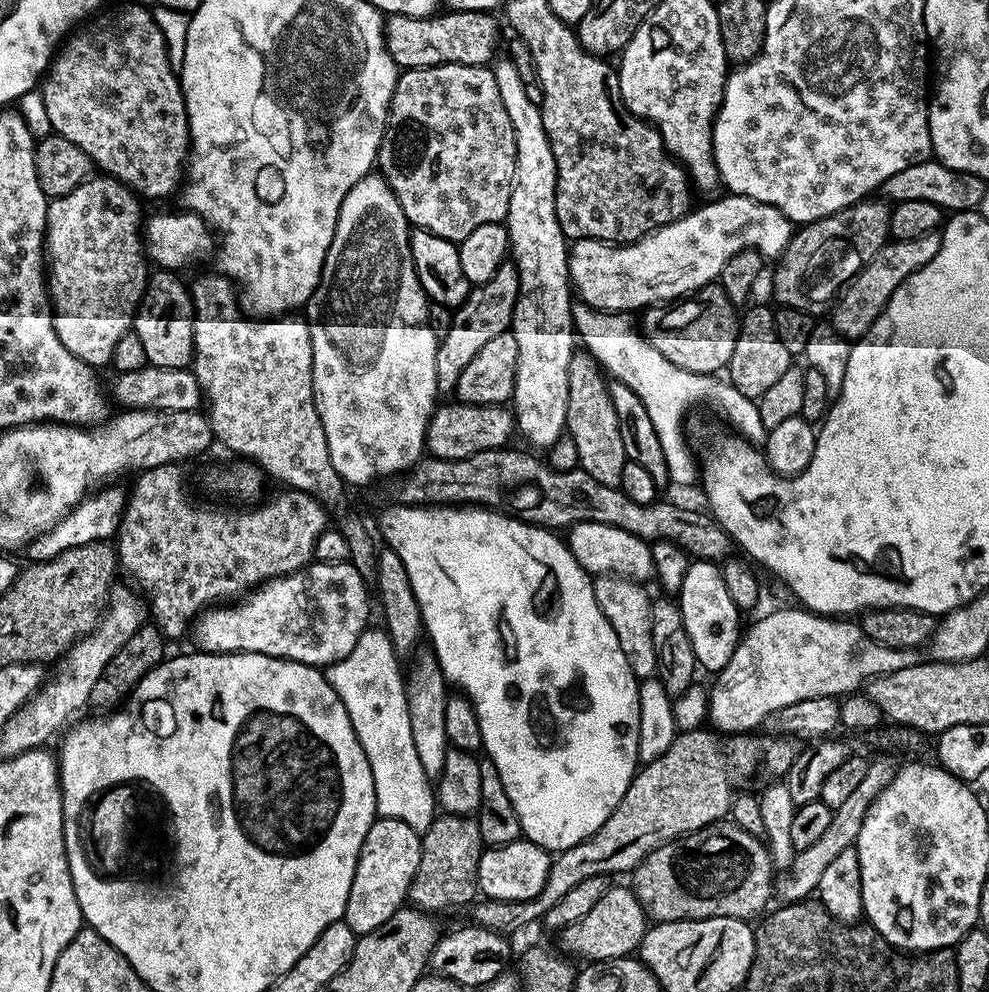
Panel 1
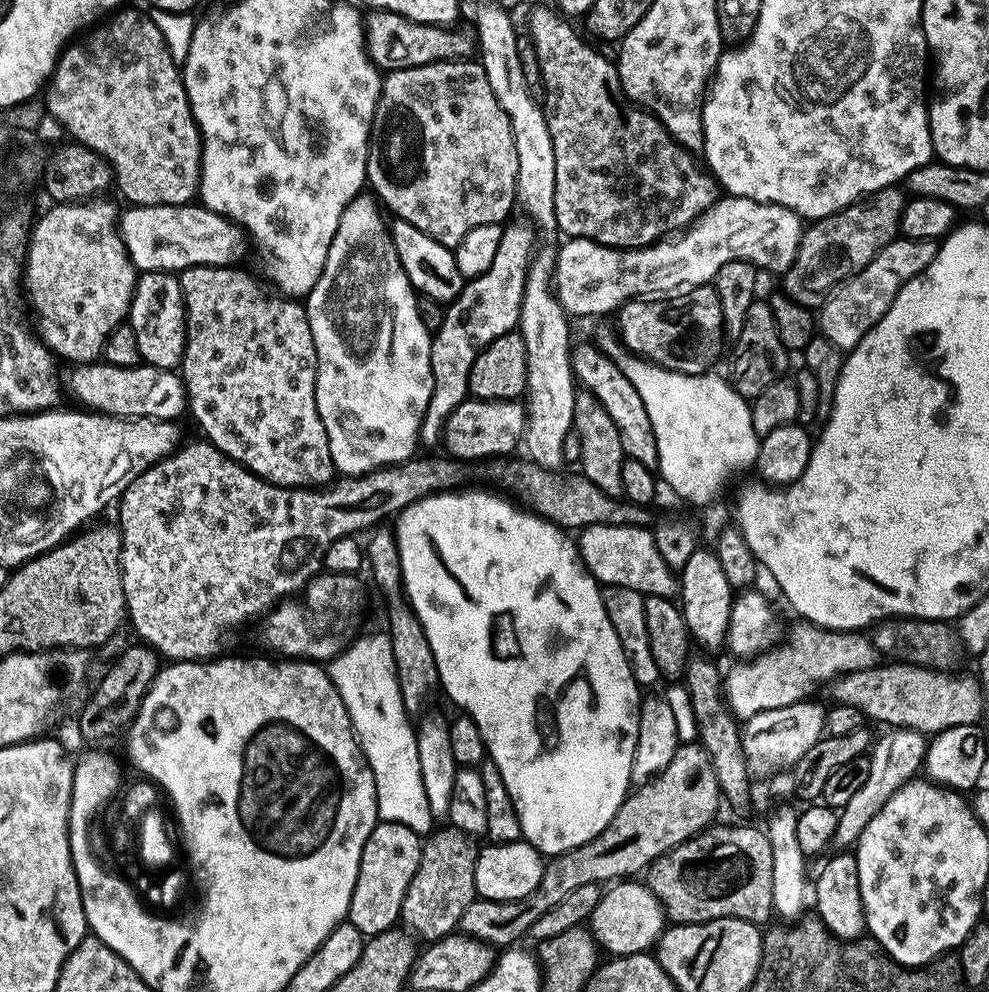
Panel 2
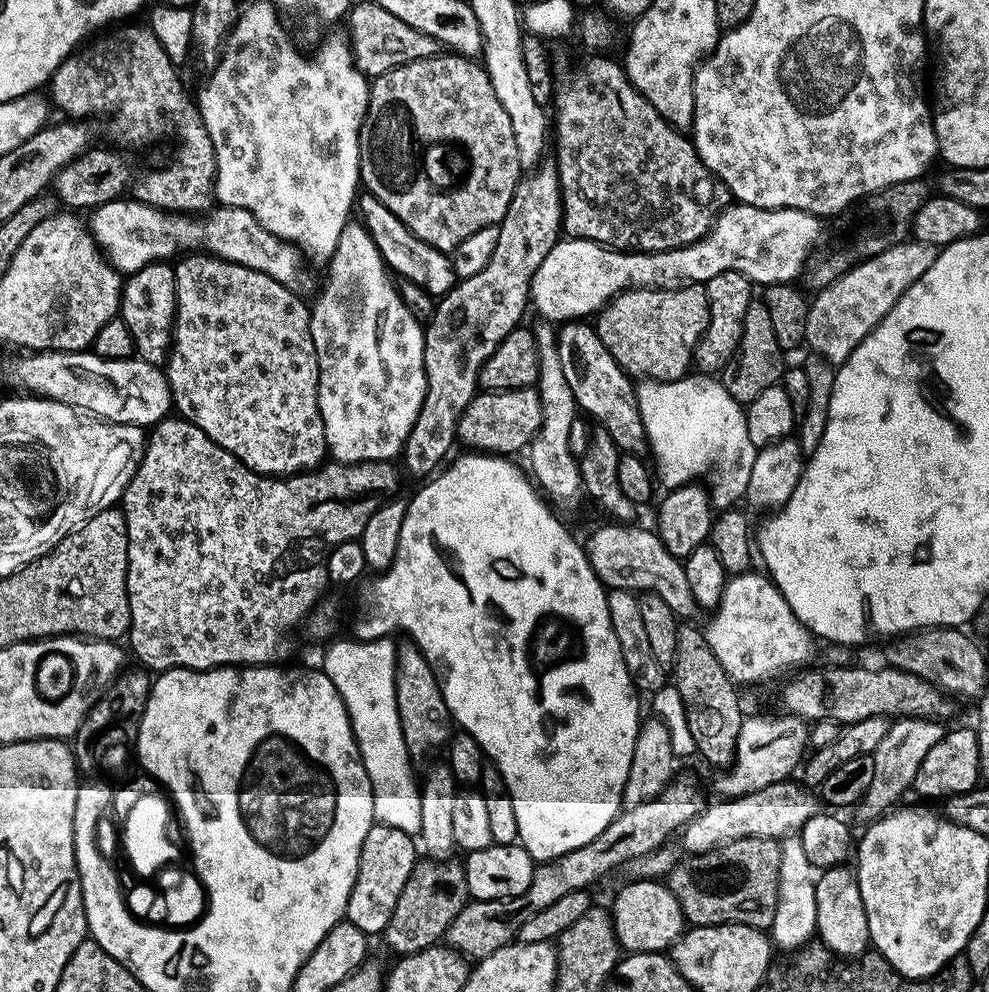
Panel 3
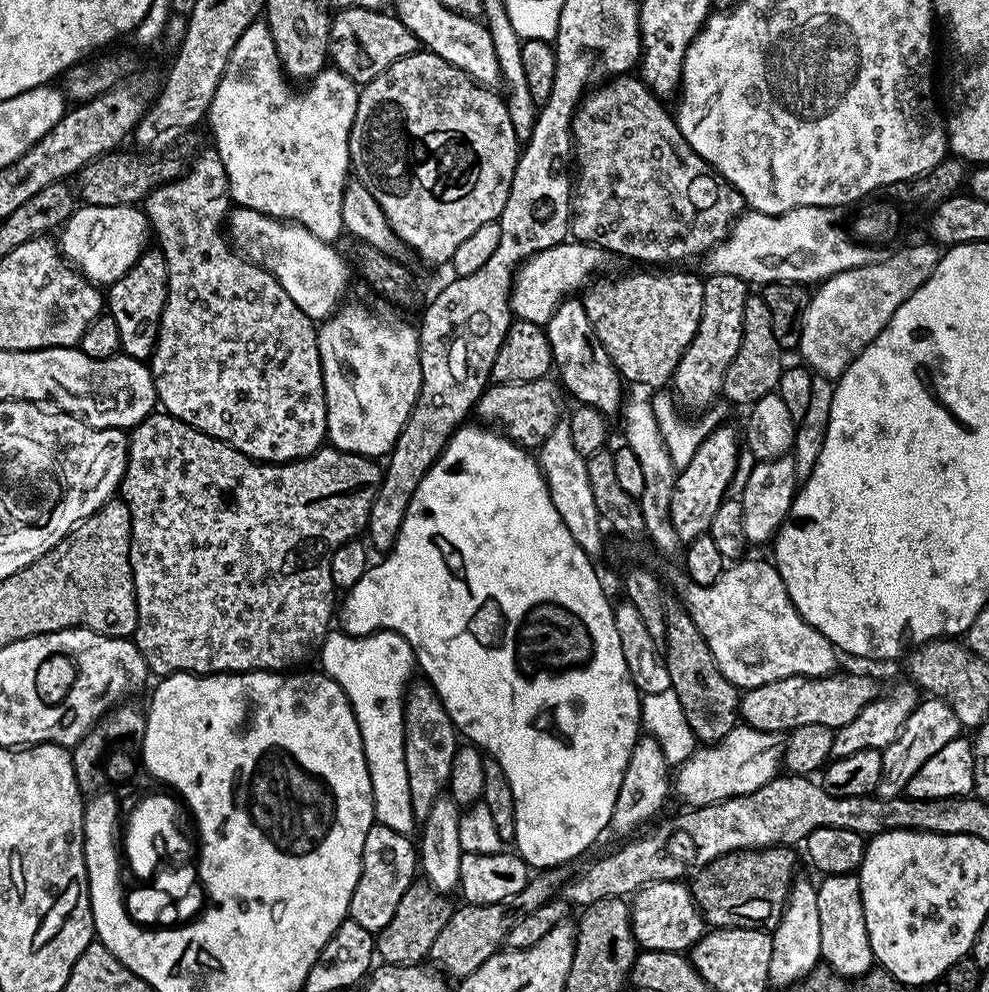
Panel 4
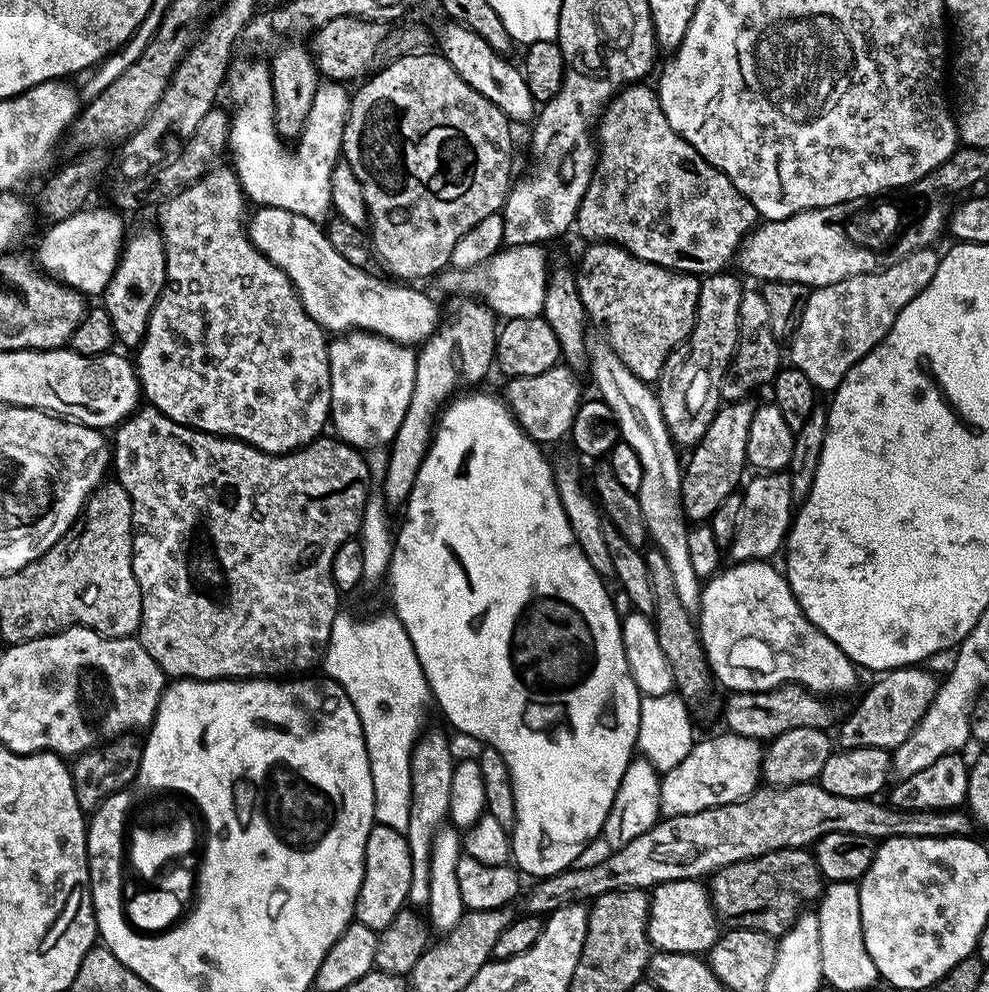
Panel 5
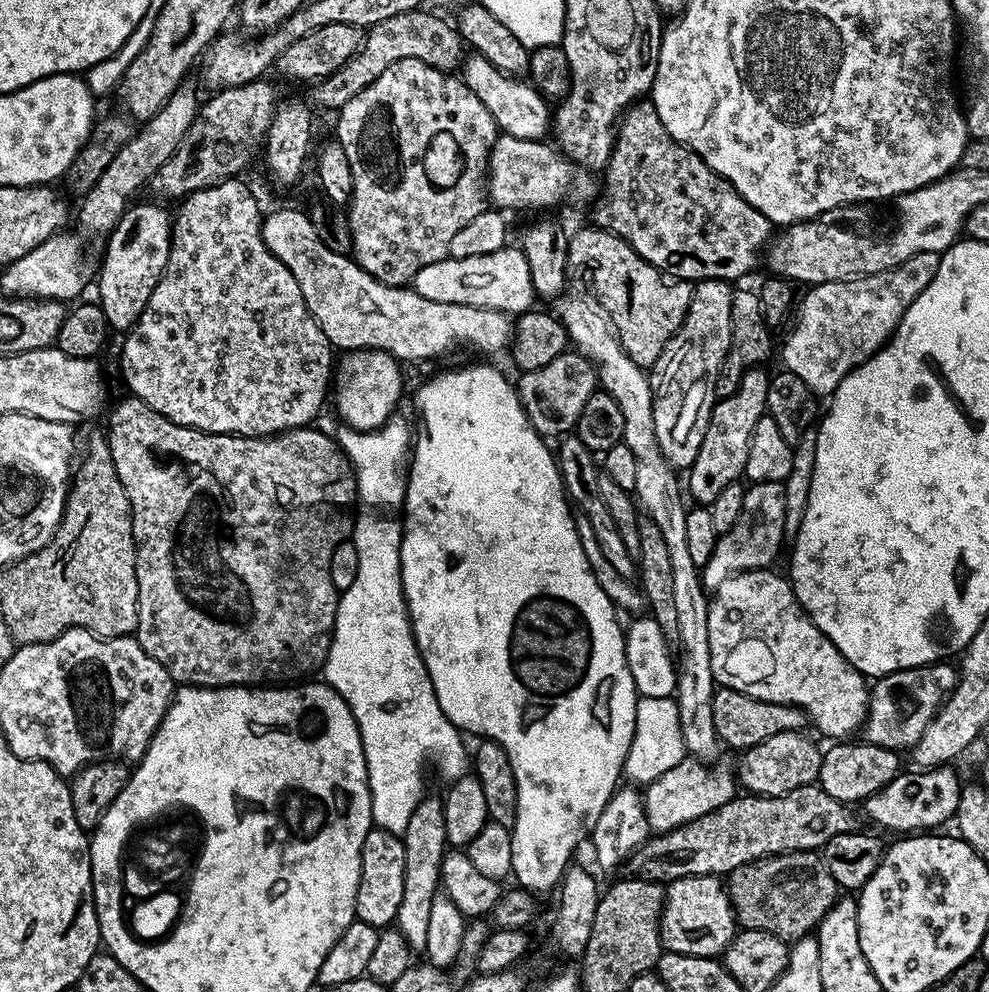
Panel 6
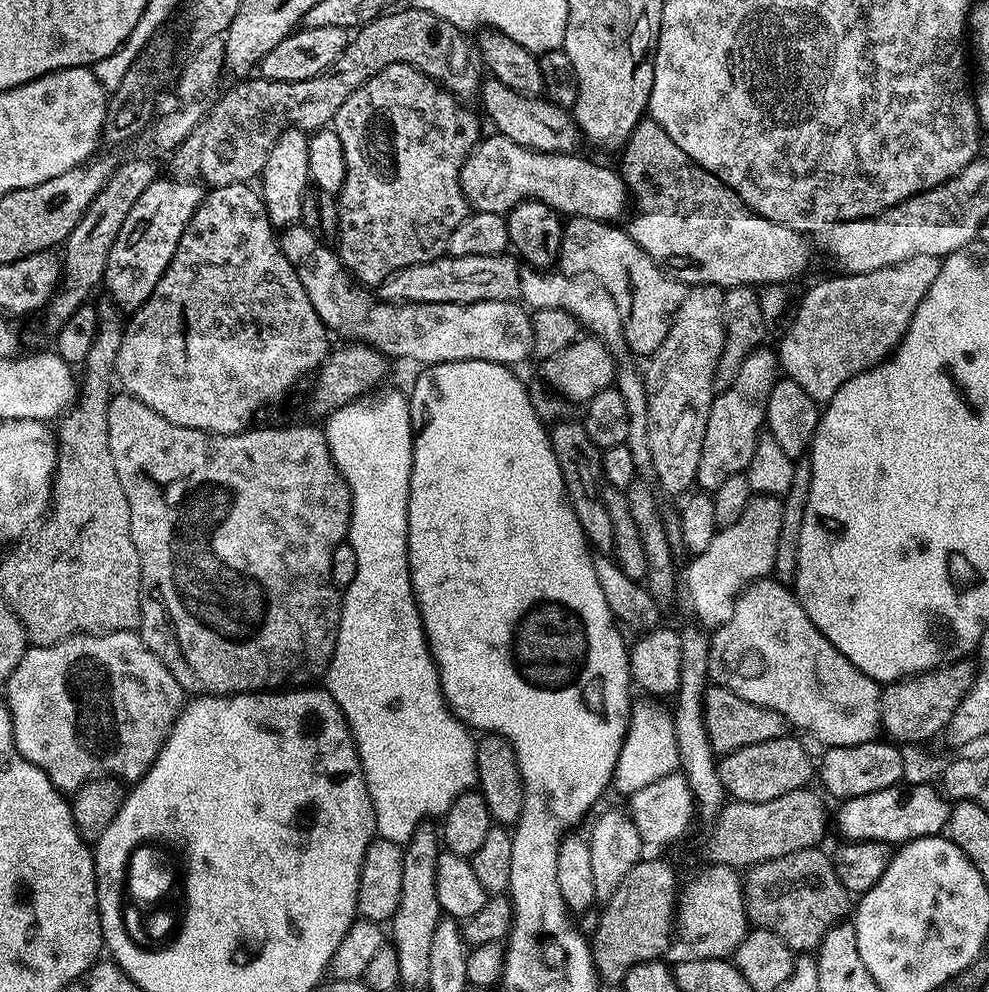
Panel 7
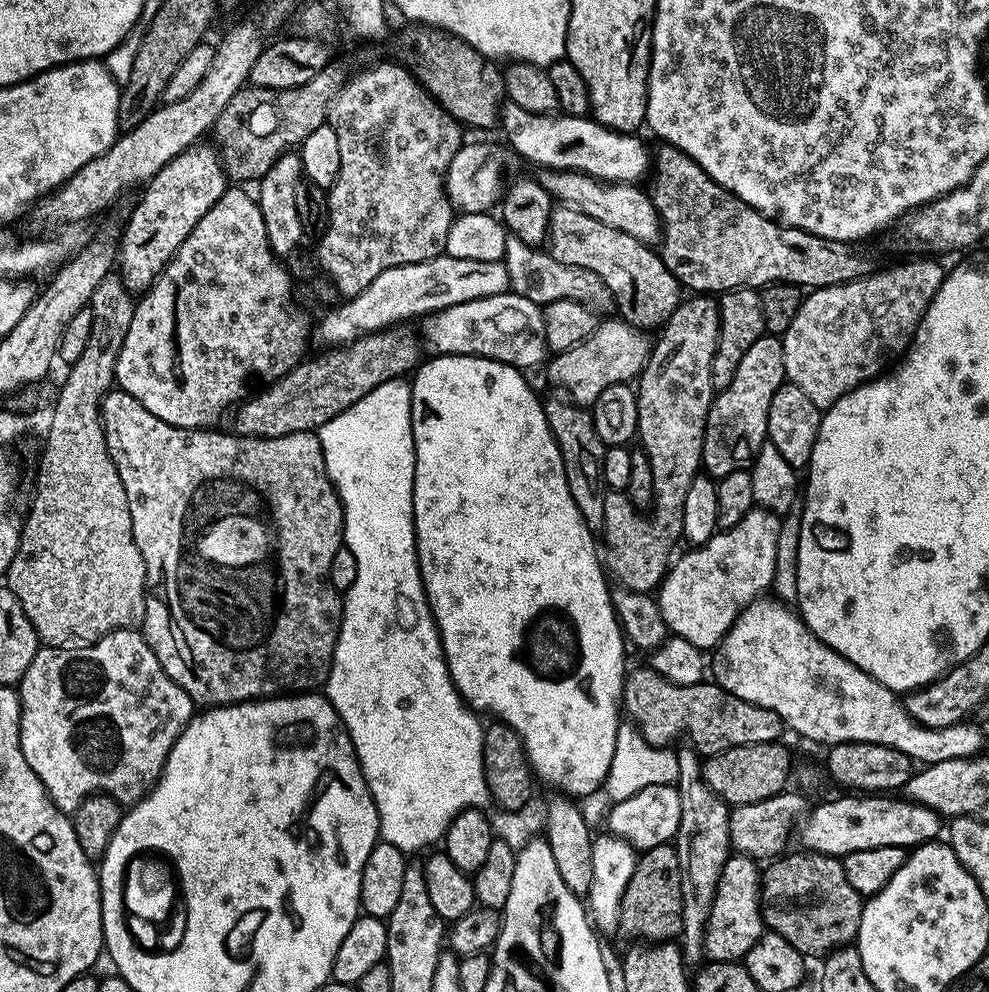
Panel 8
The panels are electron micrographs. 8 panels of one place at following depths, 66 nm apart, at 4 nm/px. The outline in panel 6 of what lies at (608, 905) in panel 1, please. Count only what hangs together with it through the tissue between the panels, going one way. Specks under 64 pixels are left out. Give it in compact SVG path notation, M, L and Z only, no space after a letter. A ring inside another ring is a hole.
M683 876L671 881L664 894L664 908L660 911L660 943L669 952L691 956L719 957L738 931L732 900L725 881L718 876Z

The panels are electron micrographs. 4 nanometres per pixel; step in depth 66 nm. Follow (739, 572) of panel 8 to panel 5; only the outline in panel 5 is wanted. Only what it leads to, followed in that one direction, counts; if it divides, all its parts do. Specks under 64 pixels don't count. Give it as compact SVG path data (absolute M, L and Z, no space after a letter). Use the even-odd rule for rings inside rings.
M787 471L760 472L752 481L749 479L742 488L742 506L738 514L732 543L727 545L726 552L736 562L745 560L771 561L772 555L785 547L788 530L792 527L794 501L790 490L790 478Z

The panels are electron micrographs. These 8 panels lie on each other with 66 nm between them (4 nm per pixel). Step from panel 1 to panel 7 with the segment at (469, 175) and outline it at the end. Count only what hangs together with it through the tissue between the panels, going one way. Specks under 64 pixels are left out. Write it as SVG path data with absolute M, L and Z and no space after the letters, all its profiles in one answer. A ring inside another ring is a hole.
M409 64L386 66L378 74L370 77L361 88L354 90L354 94L350 94L350 98L346 98L346 102L342 102L334 121L338 138L342 138L342 150L346 158L346 178L342 190L338 193L338 203L336 205L338 222L340 223L338 255L345 268L361 285L379 286L385 280L390 279L391 276L401 272L403 268L413 268L431 260L438 260L447 253L450 234L454 234L454 230L470 212L468 199L465 198L464 191L460 189L460 171L466 162L466 158L472 153L472 149L482 139L480 120L468 107L467 103L461 102L452 93L440 87L436 81L431 80L426 74L422 74L417 68Z

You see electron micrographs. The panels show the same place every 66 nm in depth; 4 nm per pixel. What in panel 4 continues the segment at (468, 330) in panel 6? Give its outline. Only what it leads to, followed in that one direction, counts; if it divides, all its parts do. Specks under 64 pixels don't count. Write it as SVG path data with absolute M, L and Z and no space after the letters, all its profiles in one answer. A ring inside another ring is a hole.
M233 207L226 221L226 235L233 248L245 256L252 264L266 270L280 283L282 290L294 298L294 306L302 310L314 322L323 322L341 307L345 299L344 291L348 288L348 264L335 252L333 245L327 240L318 238L306 230L306 226L295 224L293 220L279 220L273 216L262 214L253 208Z

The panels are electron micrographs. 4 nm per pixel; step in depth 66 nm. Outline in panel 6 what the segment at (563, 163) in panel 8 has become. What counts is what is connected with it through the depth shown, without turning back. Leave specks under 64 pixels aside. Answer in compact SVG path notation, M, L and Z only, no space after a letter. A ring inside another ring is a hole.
M469 55L462 64L462 79L478 100L490 111L497 127L508 136L527 140L544 140L550 132L550 104L532 87L527 79L507 76L498 66L486 62L486 58Z

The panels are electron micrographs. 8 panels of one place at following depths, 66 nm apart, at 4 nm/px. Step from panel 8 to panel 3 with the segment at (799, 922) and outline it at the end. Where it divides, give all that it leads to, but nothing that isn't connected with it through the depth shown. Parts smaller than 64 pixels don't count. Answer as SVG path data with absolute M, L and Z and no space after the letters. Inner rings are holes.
M738 838L700 856L681 859L666 877L689 925L745 924L771 929L779 900L780 845L770 838Z

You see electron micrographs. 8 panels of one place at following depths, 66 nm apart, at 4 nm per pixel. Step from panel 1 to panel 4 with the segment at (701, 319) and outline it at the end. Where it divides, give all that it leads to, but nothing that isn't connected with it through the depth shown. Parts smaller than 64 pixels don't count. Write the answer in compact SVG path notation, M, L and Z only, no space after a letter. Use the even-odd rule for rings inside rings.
M680 270L644 271L648 272L628 272L617 280L604 280L601 284L593 283L583 293L582 299L586 314L590 318L590 326L594 326L598 342L602 342L606 354L610 354L612 364L621 377L629 385L641 384L644 388L660 390L665 387L664 383L667 385L673 379L679 360L698 330L704 305L704 280L692 272L676 272Z

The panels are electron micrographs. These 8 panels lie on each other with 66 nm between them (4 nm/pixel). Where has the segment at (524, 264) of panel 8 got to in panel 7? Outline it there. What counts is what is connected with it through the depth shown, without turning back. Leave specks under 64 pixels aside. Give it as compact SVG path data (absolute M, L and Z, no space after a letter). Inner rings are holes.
M531 266L521 267L519 299L532 310L566 310L575 320L580 321L591 335L602 338L613 354L628 352L628 344L624 340L622 330L622 318L618 318L618 306L614 306L610 290L606 290L606 286L602 286L599 280L587 274L569 274L564 270L541 270Z

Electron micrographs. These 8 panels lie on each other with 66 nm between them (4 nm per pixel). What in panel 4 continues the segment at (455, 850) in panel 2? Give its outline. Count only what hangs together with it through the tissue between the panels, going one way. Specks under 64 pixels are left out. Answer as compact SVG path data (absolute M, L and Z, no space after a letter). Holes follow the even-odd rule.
M413 882L402 894L394 918L382 931L375 933L376 954L385 964L418 964L429 955L434 940L452 915L454 904L447 895L441 894L427 882Z

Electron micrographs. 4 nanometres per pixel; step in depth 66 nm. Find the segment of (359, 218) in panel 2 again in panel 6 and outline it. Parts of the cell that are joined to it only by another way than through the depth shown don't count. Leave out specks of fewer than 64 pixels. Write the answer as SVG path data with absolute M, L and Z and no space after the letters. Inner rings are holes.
M357 348L343 353L338 360L338 379L334 384L334 400L343 423L358 432L373 432L393 419L400 395L404 392L404 372L396 357L373 348Z

